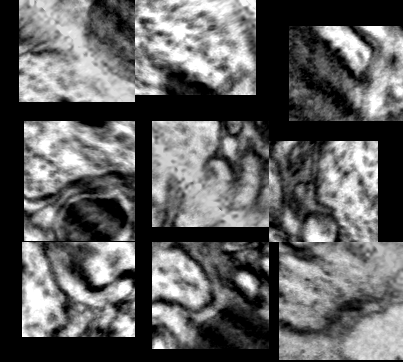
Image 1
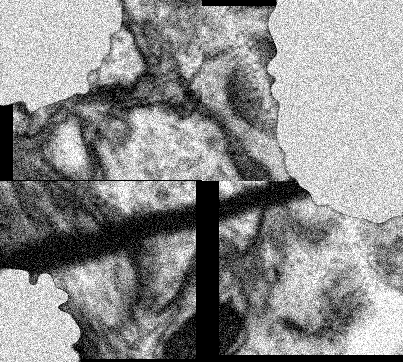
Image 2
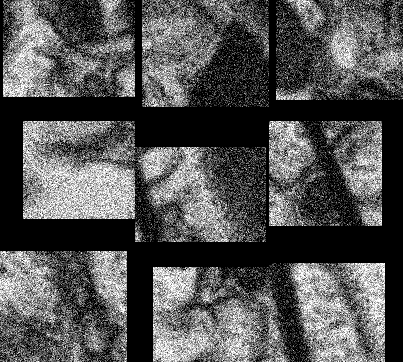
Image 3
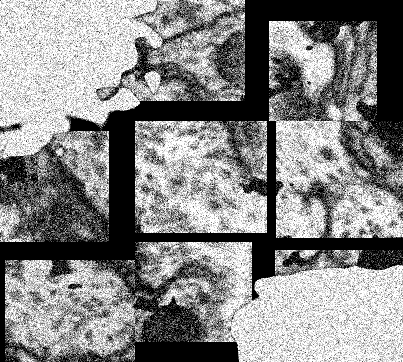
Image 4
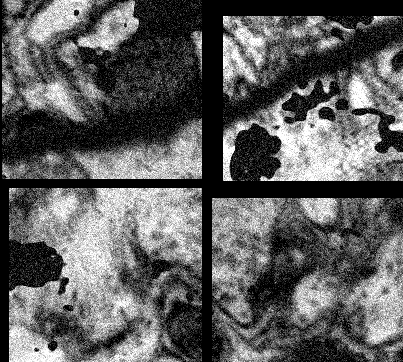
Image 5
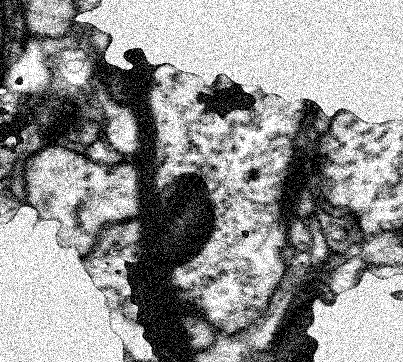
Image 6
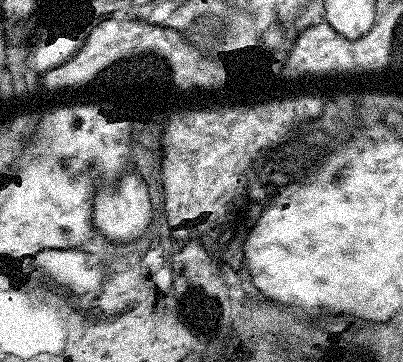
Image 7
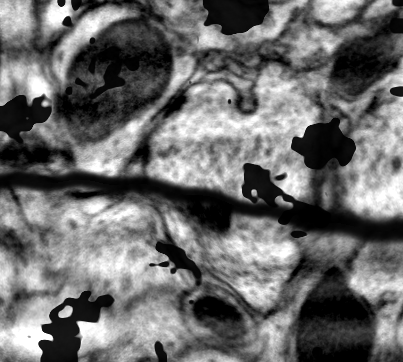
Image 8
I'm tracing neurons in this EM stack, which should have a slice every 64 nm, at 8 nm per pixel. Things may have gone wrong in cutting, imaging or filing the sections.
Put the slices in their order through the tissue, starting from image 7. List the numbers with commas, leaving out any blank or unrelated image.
7, 4, 2, 5, 1, 3, 8, 6

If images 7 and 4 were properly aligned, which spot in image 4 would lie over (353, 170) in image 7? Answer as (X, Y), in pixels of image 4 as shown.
(31, 234)

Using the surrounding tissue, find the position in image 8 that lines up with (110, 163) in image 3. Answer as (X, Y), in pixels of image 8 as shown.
(32, 295)

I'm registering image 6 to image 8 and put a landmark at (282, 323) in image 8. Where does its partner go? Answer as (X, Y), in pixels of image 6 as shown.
(254, 342)

